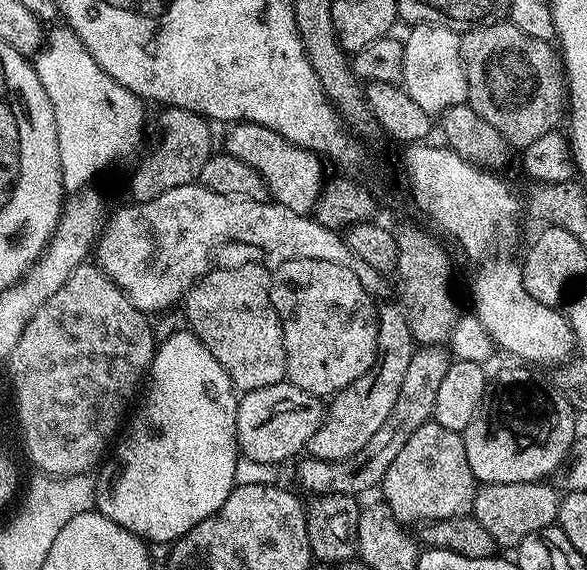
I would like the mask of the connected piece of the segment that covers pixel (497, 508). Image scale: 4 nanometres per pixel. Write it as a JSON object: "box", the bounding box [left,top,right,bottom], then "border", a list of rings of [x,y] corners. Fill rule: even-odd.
{"box":[471,480,561,550],"border":[[[539,480],[481,484],[473,499],[471,514],[502,549],[513,550],[523,542],[523,538],[527,538],[527,534],[535,534],[539,530],[556,525],[561,496],[558,489],[554,488],[549,482]]]}

